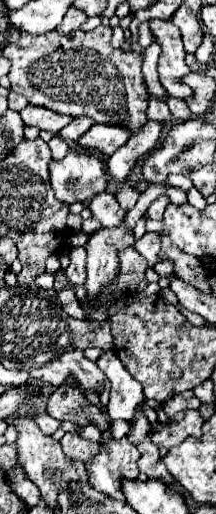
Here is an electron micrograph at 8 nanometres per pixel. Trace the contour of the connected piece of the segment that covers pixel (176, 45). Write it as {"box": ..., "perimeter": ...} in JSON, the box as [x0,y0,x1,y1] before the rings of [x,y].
{"box":[150,19,192,101],"perimeter":[[[152,19],[150,29],[156,37],[156,43],[162,45],[162,53],[158,61],[160,83],[166,87],[166,91],[172,97],[188,101],[192,97],[192,89],[182,83],[182,77],[190,73],[190,67],[186,65],[186,51],[184,51],[178,27],[172,21]]]}

